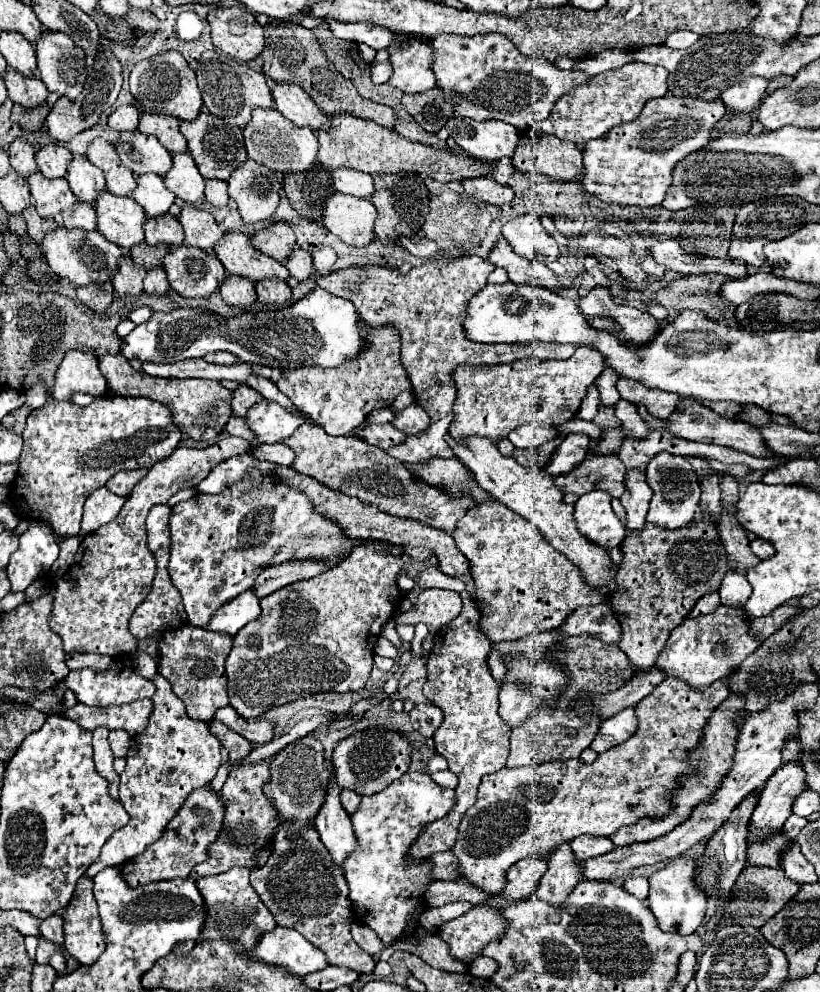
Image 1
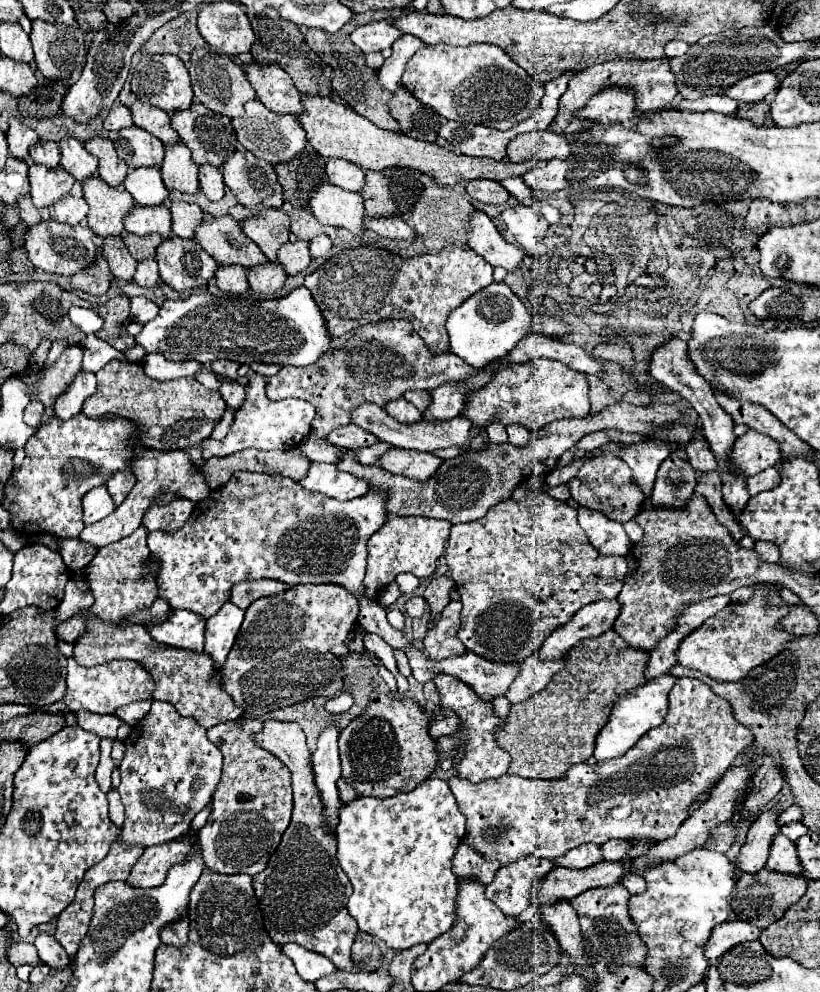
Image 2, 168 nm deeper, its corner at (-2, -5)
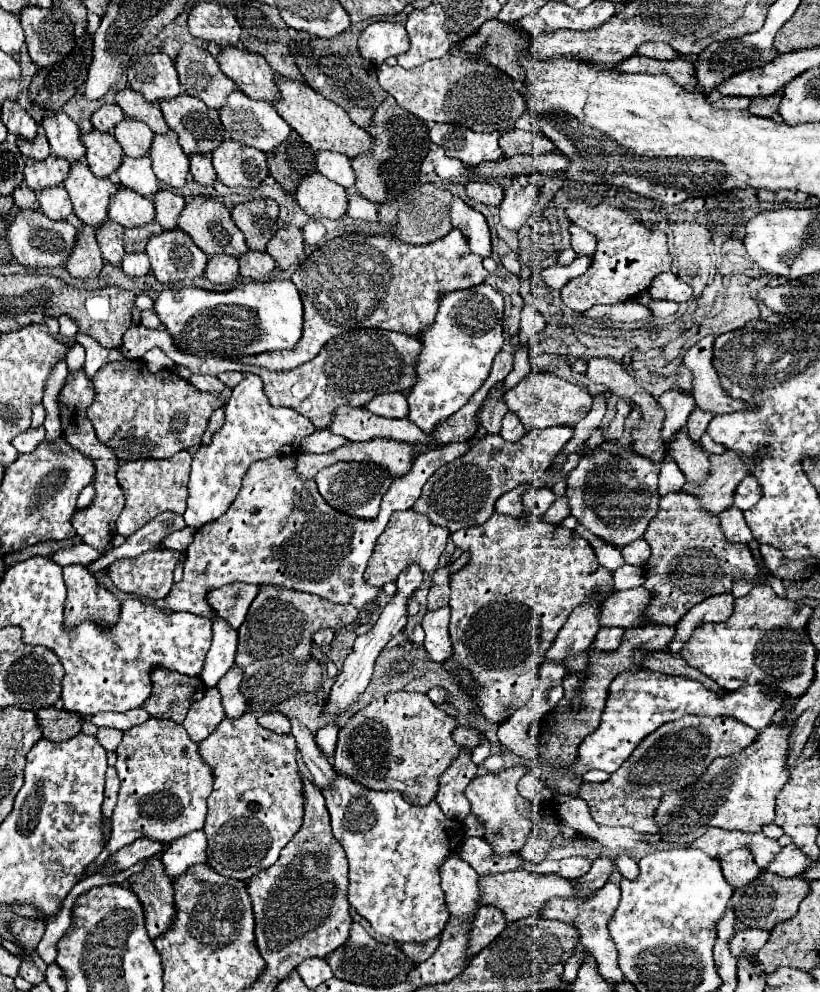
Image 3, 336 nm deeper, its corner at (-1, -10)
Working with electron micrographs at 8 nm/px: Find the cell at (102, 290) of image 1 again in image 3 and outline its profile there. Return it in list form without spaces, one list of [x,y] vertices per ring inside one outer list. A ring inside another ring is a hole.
[[[83,226],[81,238],[77,240],[77,244],[75,244],[65,268],[73,278],[79,278],[79,280],[95,278],[103,270],[101,250],[97,246],[95,230],[91,226]]]

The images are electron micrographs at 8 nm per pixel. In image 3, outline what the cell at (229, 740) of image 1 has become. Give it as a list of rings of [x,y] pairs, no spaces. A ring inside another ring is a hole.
[[[245,714],[239,720],[225,718],[213,734],[199,742],[199,752],[215,774],[215,788],[209,796],[209,812],[203,826],[209,842],[207,862],[221,876],[247,882],[251,876],[277,862],[279,852],[301,826],[303,794],[295,762],[295,738],[291,734],[275,734],[263,728],[253,714]]]

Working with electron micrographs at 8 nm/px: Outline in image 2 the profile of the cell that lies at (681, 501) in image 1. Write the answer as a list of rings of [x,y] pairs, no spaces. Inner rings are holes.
[[[670,455],[658,469],[650,503],[654,507],[682,507],[694,493],[696,473],[678,455]]]

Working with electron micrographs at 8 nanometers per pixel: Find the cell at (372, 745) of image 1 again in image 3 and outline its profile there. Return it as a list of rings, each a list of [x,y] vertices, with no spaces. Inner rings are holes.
[[[405,690],[385,694],[353,714],[339,730],[333,768],[365,788],[395,790],[411,804],[429,804],[437,794],[439,776],[461,750],[451,740],[455,726],[455,718],[439,710],[427,694]]]

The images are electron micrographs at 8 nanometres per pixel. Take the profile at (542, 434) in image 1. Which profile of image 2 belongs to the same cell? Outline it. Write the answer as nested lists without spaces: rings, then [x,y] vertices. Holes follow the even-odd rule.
[[[514,423],[514,425],[508,425],[506,431],[508,431],[508,441],[516,447],[524,447],[524,445],[528,445],[528,439],[532,439],[532,431],[524,425]]]

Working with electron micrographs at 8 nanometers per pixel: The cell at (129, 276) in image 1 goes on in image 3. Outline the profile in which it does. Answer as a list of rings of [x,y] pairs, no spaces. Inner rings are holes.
[[[107,222],[97,230],[97,242],[101,248],[101,254],[105,262],[113,266],[121,266],[121,260],[125,256],[123,250],[123,228],[115,222]]]

